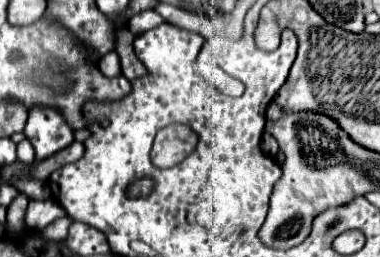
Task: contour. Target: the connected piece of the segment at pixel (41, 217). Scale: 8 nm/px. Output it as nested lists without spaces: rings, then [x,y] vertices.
[[[31,199],[28,203],[28,209],[24,213],[24,223],[31,230],[42,231],[54,219],[66,214],[66,211],[62,209],[62,205],[54,199],[46,199],[46,201]]]

